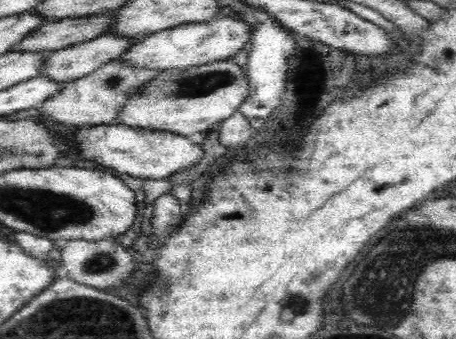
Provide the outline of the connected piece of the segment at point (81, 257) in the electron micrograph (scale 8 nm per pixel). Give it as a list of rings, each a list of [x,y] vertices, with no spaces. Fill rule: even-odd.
[[[102,238],[94,241],[65,240],[61,243],[60,268],[68,279],[96,289],[120,289],[134,271],[134,256],[118,242]]]

